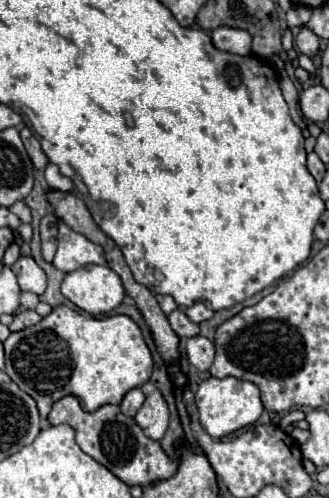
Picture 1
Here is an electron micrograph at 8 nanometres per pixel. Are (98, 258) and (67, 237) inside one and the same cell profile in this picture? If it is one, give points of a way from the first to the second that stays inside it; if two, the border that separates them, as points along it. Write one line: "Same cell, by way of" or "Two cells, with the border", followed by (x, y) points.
Same cell, by way of (77, 256)

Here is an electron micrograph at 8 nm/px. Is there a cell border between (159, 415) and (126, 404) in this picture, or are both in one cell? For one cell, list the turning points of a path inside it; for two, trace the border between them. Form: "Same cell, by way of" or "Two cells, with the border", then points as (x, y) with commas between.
Two cells, with the border (133, 417), (138, 413), (138, 410), (140, 410), (140, 408), (143, 406), (145, 396)

